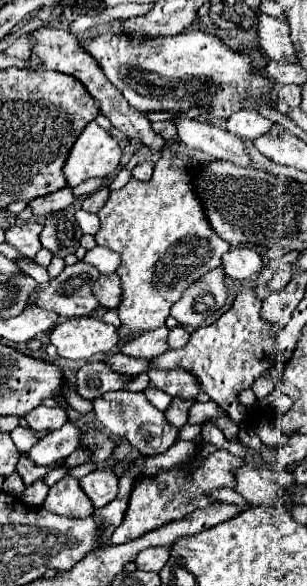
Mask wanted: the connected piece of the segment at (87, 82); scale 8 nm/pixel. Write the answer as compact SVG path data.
M42 26L34 32L36 36L36 42L32 46L32 52L38 54L42 60L44 60L44 66L48 70L56 70L56 72L66 72L74 78L78 78L84 88L88 90L88 94L98 102L100 106L100 114L104 114L114 128L122 130L126 136L130 138L136 138L140 140L144 146L148 146L152 152L160 152L166 144L166 140L162 136L158 136L154 130L152 130L152 122L138 110L134 110L132 106L128 106L128 102L122 98L122 92L118 88L112 86L112 82L102 74L102 70L98 70L96 62L88 58L88 54L82 50L82 46L78 46L78 38L76 34L70 34L66 30L58 30L58 28L52 28L52 26Z

